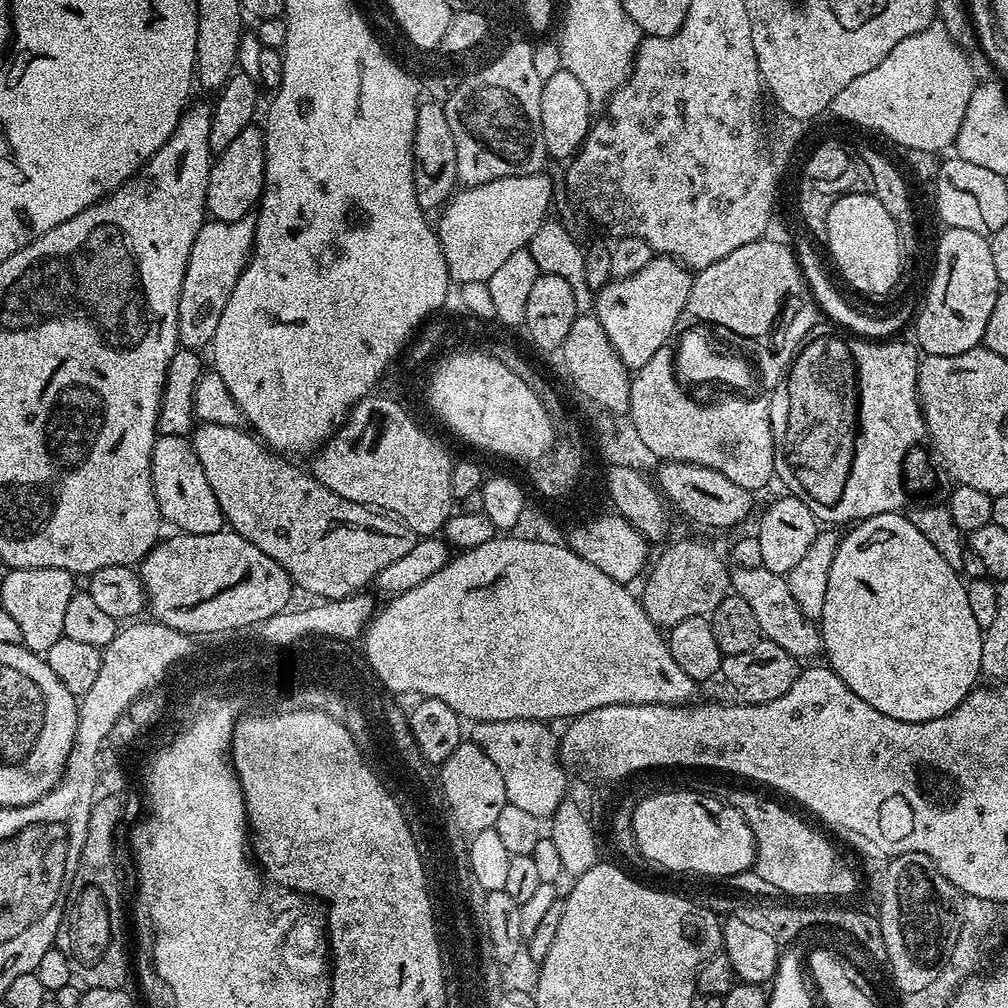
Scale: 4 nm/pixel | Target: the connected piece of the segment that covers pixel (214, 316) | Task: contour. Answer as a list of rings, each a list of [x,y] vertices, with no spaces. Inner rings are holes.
[[[252,214],[238,218],[238,222],[209,219],[198,230],[198,238],[194,238],[194,246],[190,246],[182,294],[178,298],[179,347],[204,350],[211,345],[218,330],[218,318],[234,286],[238,286],[242,270],[248,265],[255,240],[256,218]]]

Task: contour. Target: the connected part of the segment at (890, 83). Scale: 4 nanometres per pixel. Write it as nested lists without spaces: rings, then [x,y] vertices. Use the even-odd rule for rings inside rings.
[[[933,22],[926,30],[910,38],[902,38],[902,42],[898,42],[898,46],[894,46],[894,50],[890,50],[878,66],[874,66],[874,70],[862,74],[862,78],[854,78],[854,82],[850,82],[850,86],[836,96],[836,112],[852,120],[875,125],[882,130],[885,141],[892,143],[893,140],[904,150],[913,148],[940,154],[943,148],[951,149],[966,114],[966,102],[970,102],[972,89],[978,83],[967,54],[960,48],[963,47],[940,22]]]

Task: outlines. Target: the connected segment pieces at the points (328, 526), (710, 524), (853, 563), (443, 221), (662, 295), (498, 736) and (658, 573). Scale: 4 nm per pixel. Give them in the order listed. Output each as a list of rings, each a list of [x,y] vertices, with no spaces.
[[[197,423],[190,436],[192,449],[198,454],[198,462],[202,462],[202,474],[206,474],[206,482],[210,482],[214,498],[218,498],[227,527],[258,546],[262,554],[274,558],[297,589],[305,588],[312,598],[320,600],[344,600],[367,589],[380,571],[413,549],[418,537],[401,520],[334,494],[311,471],[295,468],[288,461],[291,459],[269,450],[255,435],[241,430],[238,426]]]
[[[664,462],[659,467],[656,478],[654,477],[655,487],[660,496],[669,505],[672,503],[686,519],[693,520],[704,528],[728,528],[747,518],[748,507],[754,499],[753,493],[730,482],[726,474],[718,474],[718,470],[697,464]]]
[[[883,512],[877,516],[872,516],[868,520],[861,520],[853,523],[845,532],[848,533],[843,533],[843,535],[840,536],[840,545],[834,554],[834,562],[830,562],[830,578],[826,582],[826,602],[822,606],[822,614],[818,621],[820,638],[823,640],[822,652],[824,656],[828,655],[828,660],[826,660],[827,667],[831,668],[833,672],[836,672],[838,678],[842,678],[842,682],[846,682],[846,686],[850,686],[850,690],[854,690],[854,694],[858,694],[858,698],[862,698],[862,702],[870,702],[870,706],[874,706],[874,710],[878,710],[890,718],[898,718],[902,722],[918,722],[921,724],[927,720],[942,718],[946,714],[950,714],[950,710],[957,708],[957,706],[971,694],[973,688],[977,687],[979,680],[976,679],[981,679],[982,676],[980,667],[982,666],[982,642],[984,641],[984,634],[982,629],[978,626],[974,614],[970,610],[970,602],[966,598],[966,584],[962,579],[961,573],[952,570],[949,563],[942,558],[941,554],[938,554],[937,550],[934,550],[934,548],[930,546],[929,539],[918,530],[918,527],[914,526],[907,515],[901,514],[900,512]]]
[[[546,172],[495,179],[457,191],[436,224],[449,279],[457,285],[487,282],[510,254],[527,247],[547,220],[554,184]]]
[[[653,255],[652,260],[629,276],[613,278],[599,288],[594,296],[594,315],[602,326],[610,346],[629,370],[646,366],[653,354],[658,354],[677,331],[676,323],[684,316],[686,298],[694,276],[679,260]]]
[[[507,720],[506,722],[477,723],[471,739],[498,766],[502,782],[506,782],[509,804],[539,818],[551,818],[563,802],[569,787],[566,769],[560,763],[558,736],[547,723],[538,720]]]
[[[676,540],[660,557],[651,565],[647,573],[648,581],[644,584],[644,596],[642,603],[646,614],[656,623],[661,630],[670,630],[678,622],[686,622],[686,618],[695,616],[711,617],[712,612],[722,602],[722,598],[729,595],[729,569],[724,569],[724,564],[720,561],[720,556],[708,544],[703,544],[700,540]]]

